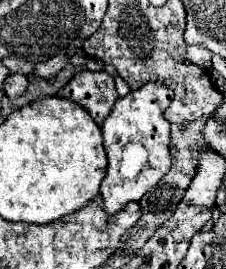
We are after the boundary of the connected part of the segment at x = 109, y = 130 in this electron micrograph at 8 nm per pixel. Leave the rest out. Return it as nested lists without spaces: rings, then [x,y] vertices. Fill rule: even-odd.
[[[146,83],[126,97],[120,97],[112,113],[102,123],[104,147],[108,155],[106,177],[100,187],[104,199],[104,211],[116,215],[130,201],[140,201],[170,169],[170,123],[162,117],[164,109],[170,105],[174,93],[162,83]]]

